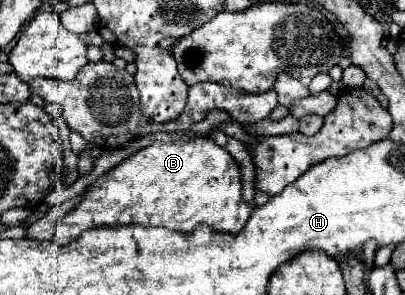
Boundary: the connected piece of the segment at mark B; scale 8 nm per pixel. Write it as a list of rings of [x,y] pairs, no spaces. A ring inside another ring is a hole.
[[[195,139],[189,143],[161,143],[155,141],[151,147],[137,151],[135,155],[121,161],[117,167],[101,175],[81,197],[81,201],[65,217],[57,221],[53,243],[71,243],[79,233],[97,227],[115,225],[143,225],[143,227],[167,227],[179,233],[191,233],[197,225],[205,223],[213,231],[237,235],[247,223],[253,207],[241,197],[241,171],[227,149],[219,147],[213,139]]]

